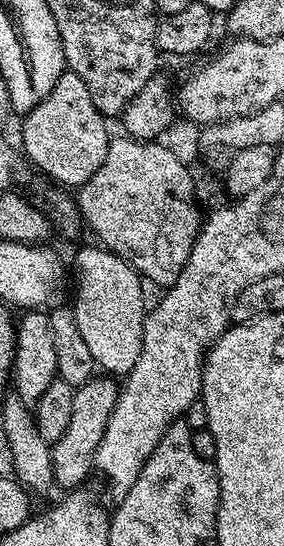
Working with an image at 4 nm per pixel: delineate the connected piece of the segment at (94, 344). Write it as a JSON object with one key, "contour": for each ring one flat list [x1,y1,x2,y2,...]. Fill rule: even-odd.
{"contour":[[85,246,75,256,73,280,77,282,77,294,73,309,76,322,83,342,90,348,94,363,108,375,126,376,142,353,147,311,144,283,129,261,103,246,95,246]]}

